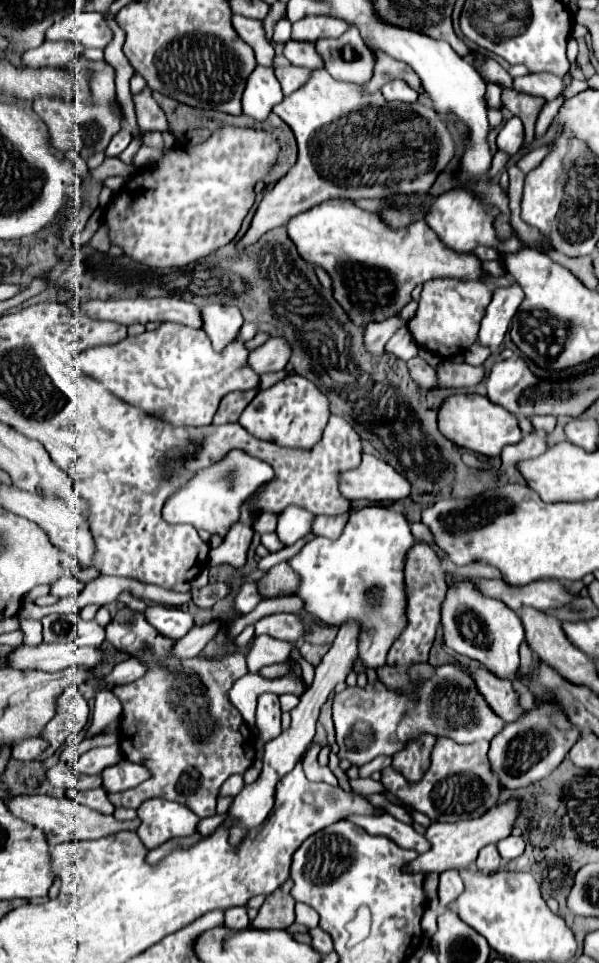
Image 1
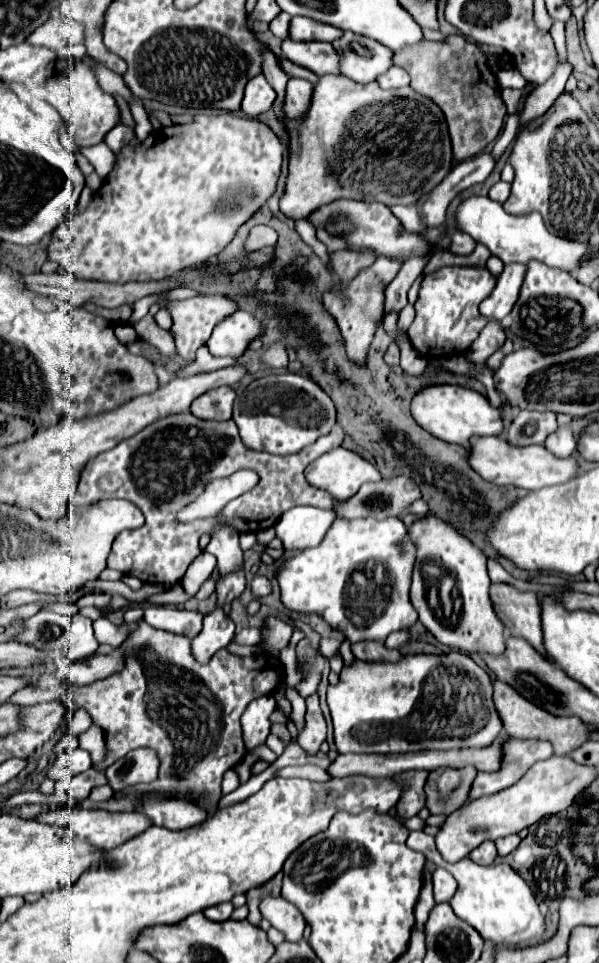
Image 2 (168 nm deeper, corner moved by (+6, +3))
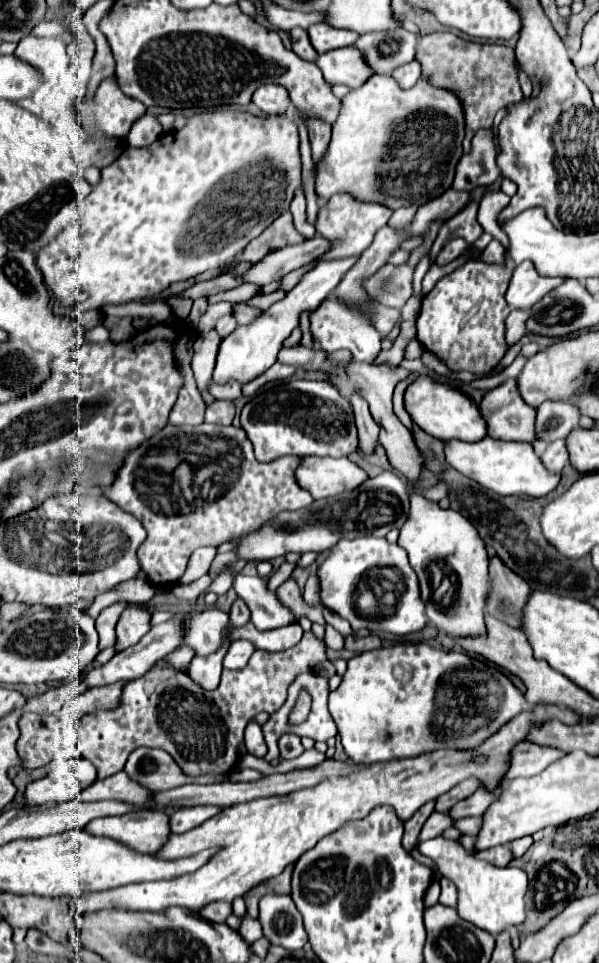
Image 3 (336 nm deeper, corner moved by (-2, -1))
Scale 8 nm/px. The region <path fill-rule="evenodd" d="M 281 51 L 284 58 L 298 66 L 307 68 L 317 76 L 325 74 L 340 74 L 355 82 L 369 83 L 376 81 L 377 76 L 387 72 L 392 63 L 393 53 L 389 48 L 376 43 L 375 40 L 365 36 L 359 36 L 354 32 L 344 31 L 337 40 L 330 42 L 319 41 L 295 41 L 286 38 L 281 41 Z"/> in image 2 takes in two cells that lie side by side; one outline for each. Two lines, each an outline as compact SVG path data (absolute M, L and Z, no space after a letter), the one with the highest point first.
M344 31L340 38L332 42L332 46L340 57L340 75L355 82L374 82L377 76L394 65L389 48L354 32Z
M288 37L281 41L281 51L284 58L317 76L340 74L340 57L330 42L295 41Z

